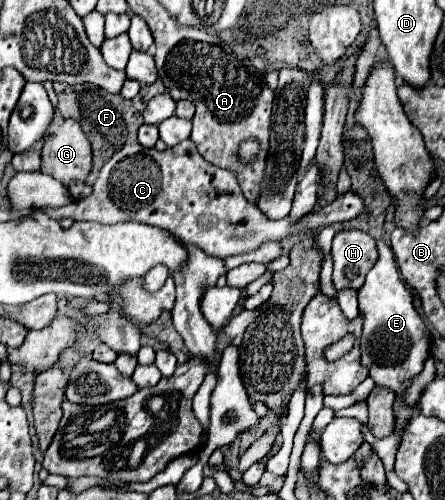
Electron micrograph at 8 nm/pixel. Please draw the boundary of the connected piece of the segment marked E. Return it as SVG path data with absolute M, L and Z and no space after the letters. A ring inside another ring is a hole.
M377 240L377 252L379 258L369 270L365 284L359 288L359 312L365 316L361 362L369 368L369 374L377 386L401 392L407 382L421 372L423 362L429 356L429 340L425 340L427 328L413 308L413 294L401 280L393 250L383 240Z

